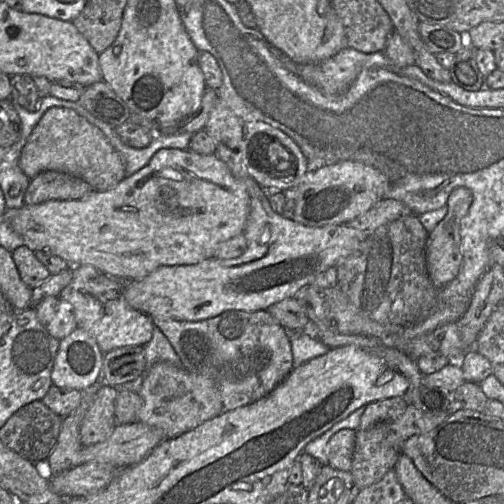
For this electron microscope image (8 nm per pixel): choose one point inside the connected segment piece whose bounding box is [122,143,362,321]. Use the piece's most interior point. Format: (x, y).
(282, 256)

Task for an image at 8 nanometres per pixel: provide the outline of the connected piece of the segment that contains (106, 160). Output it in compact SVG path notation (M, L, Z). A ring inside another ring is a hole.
M52 107L43 114L21 151L19 167L31 179L48 170L63 172L83 179L97 191L108 190L126 177L123 156L103 132L65 107Z

